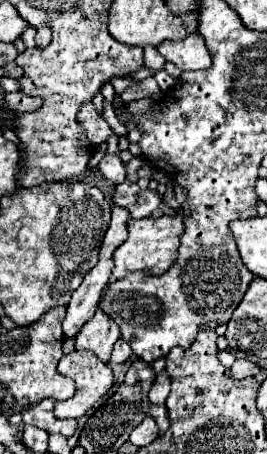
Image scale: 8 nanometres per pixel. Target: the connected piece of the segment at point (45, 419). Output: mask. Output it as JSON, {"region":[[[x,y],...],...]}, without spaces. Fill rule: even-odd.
{"region":[[[43,399],[41,403],[31,405],[29,409],[25,409],[21,413],[23,423],[39,427],[39,429],[43,429],[47,433],[61,433],[63,437],[71,437],[75,433],[75,429],[77,429],[77,421],[75,419],[67,419],[67,421],[57,419],[53,415],[53,407],[55,407],[53,399]]]}

